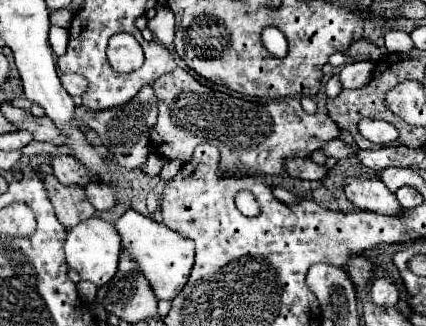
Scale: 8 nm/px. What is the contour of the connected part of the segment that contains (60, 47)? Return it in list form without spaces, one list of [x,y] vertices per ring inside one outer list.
[[[52,25],[50,27],[50,45],[52,45],[54,55],[58,55],[58,57],[64,55],[66,47],[68,47],[68,29]]]

